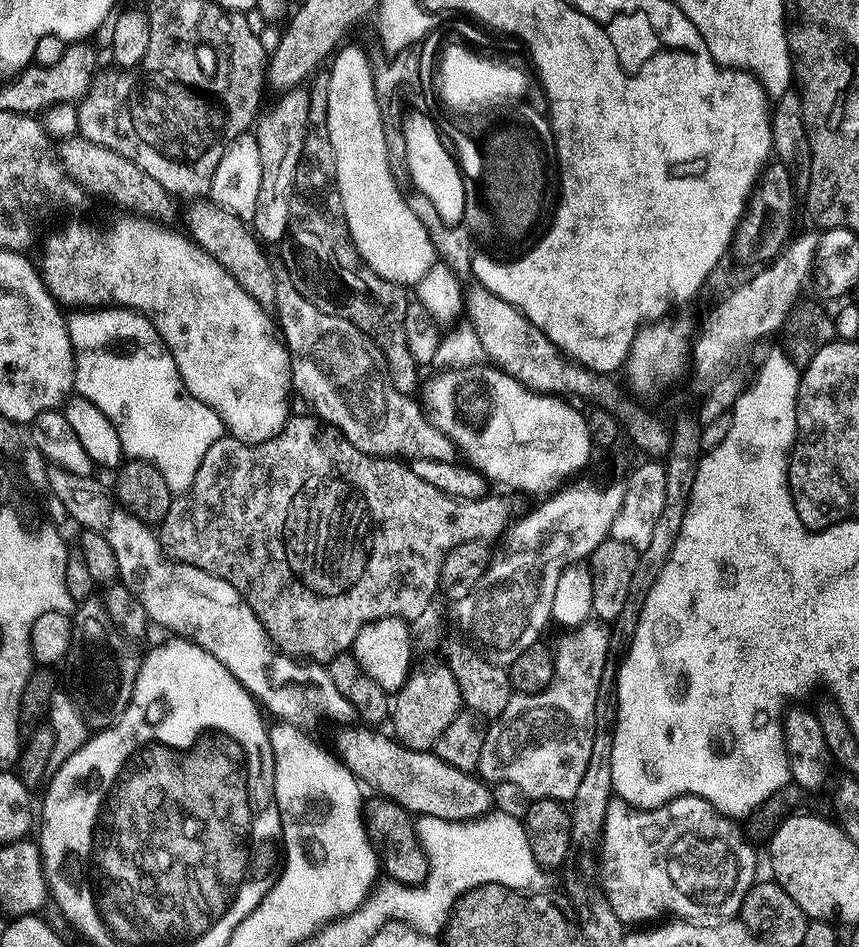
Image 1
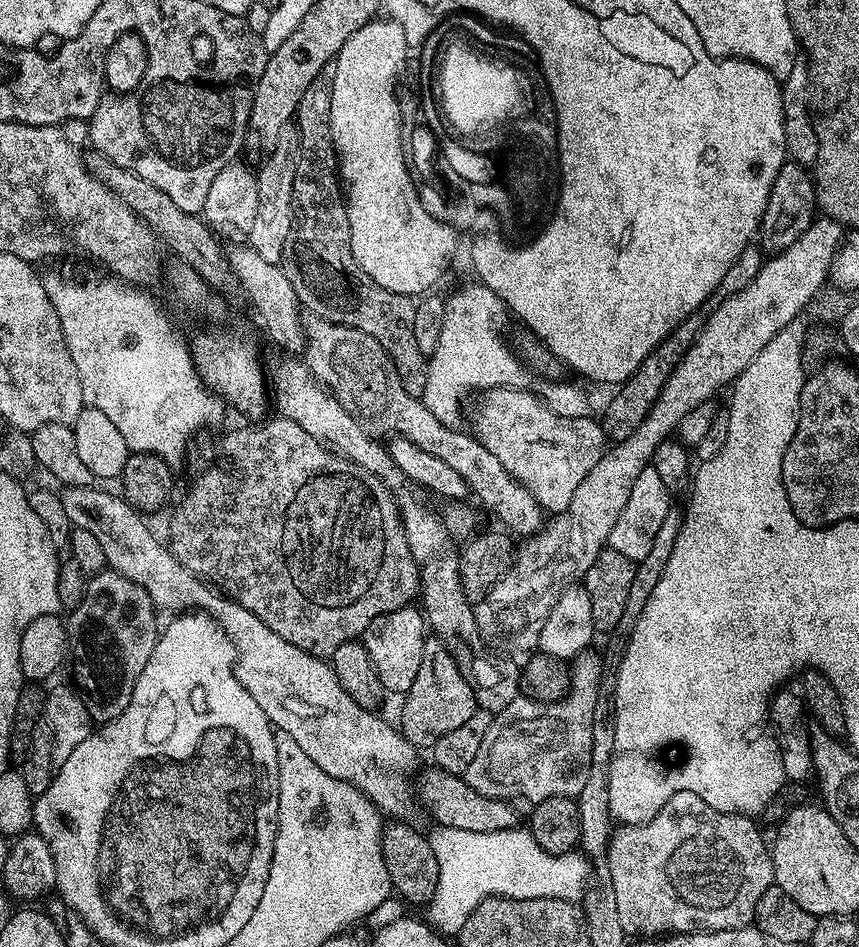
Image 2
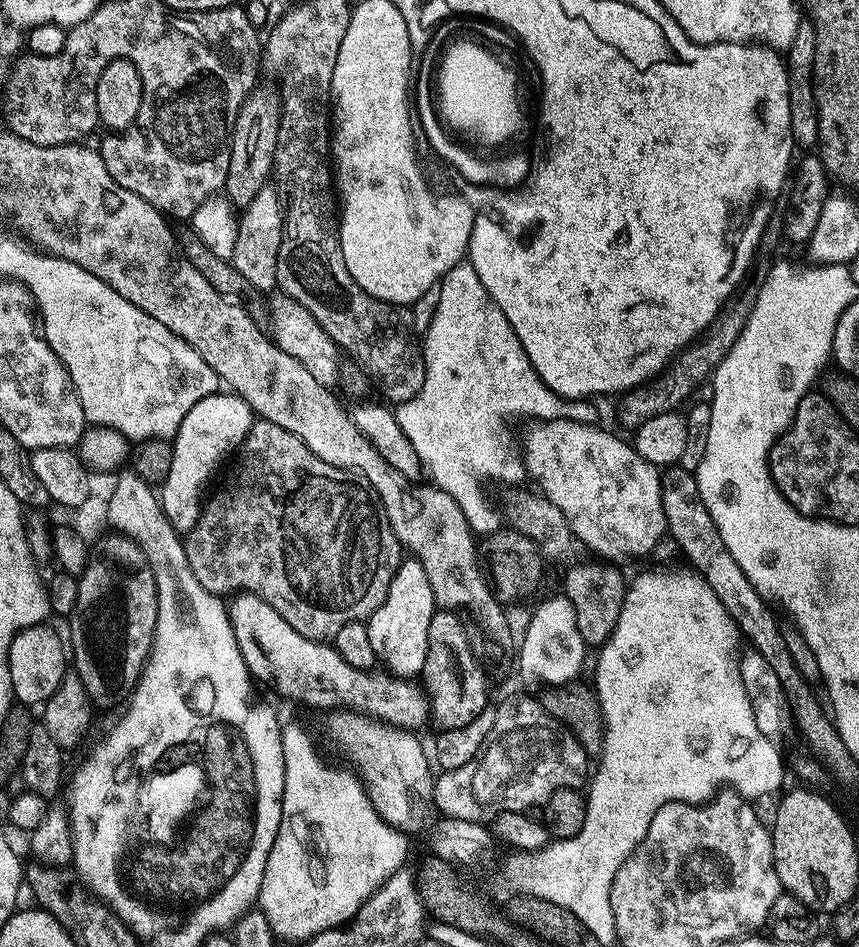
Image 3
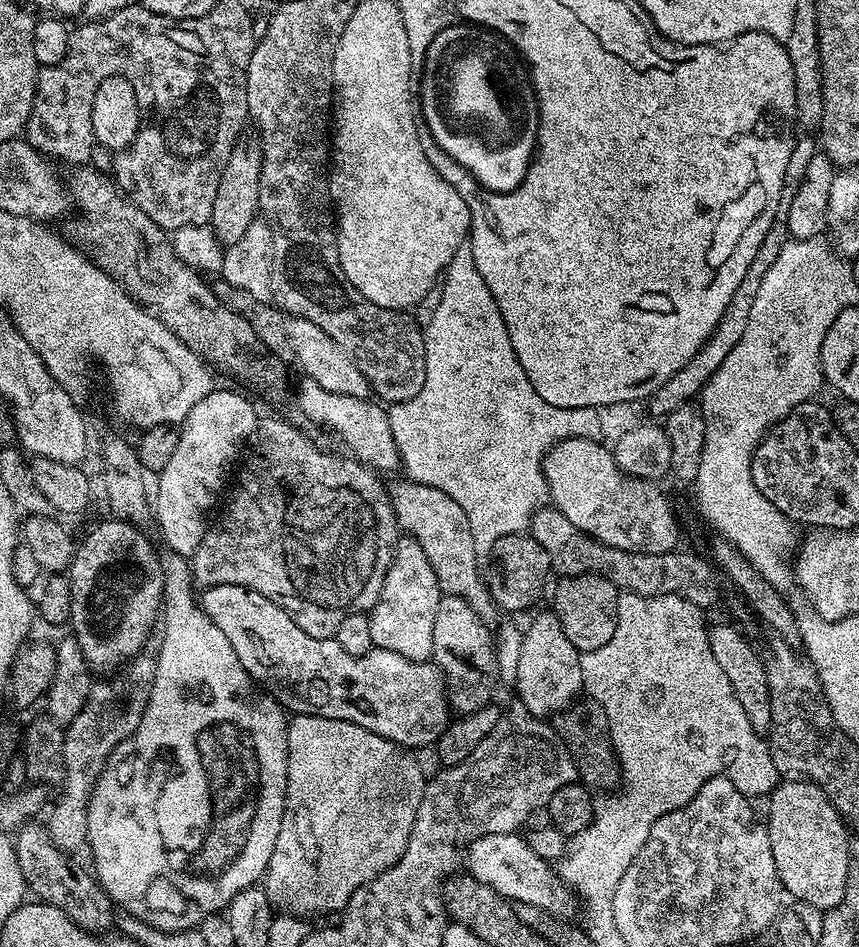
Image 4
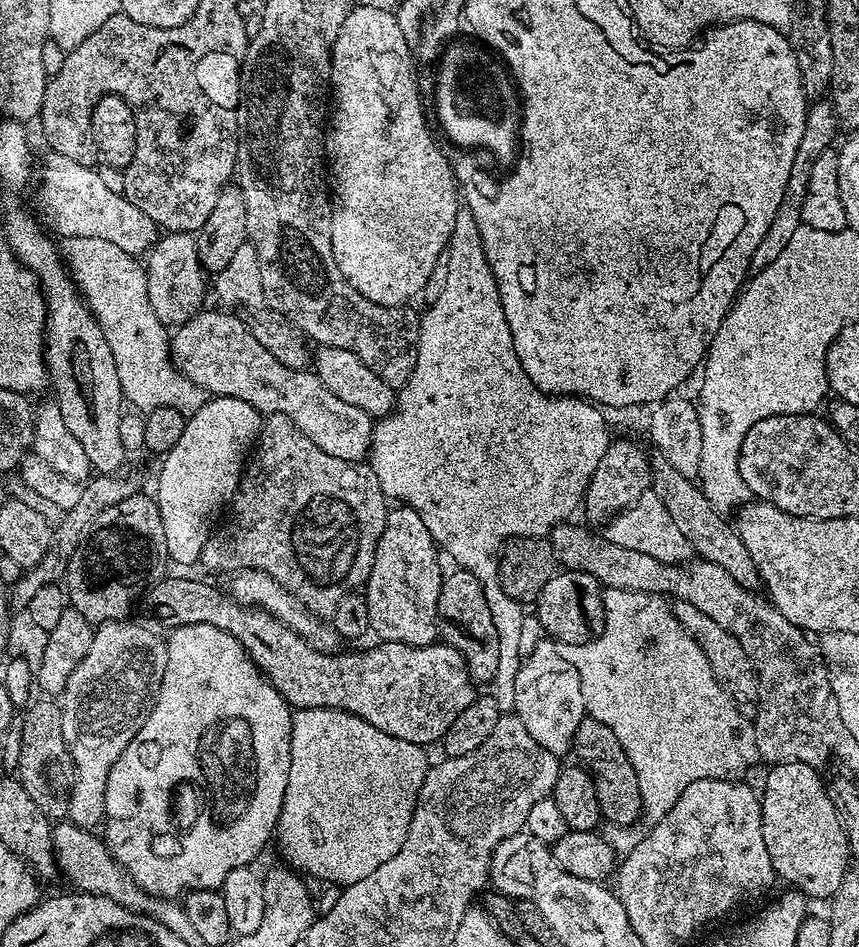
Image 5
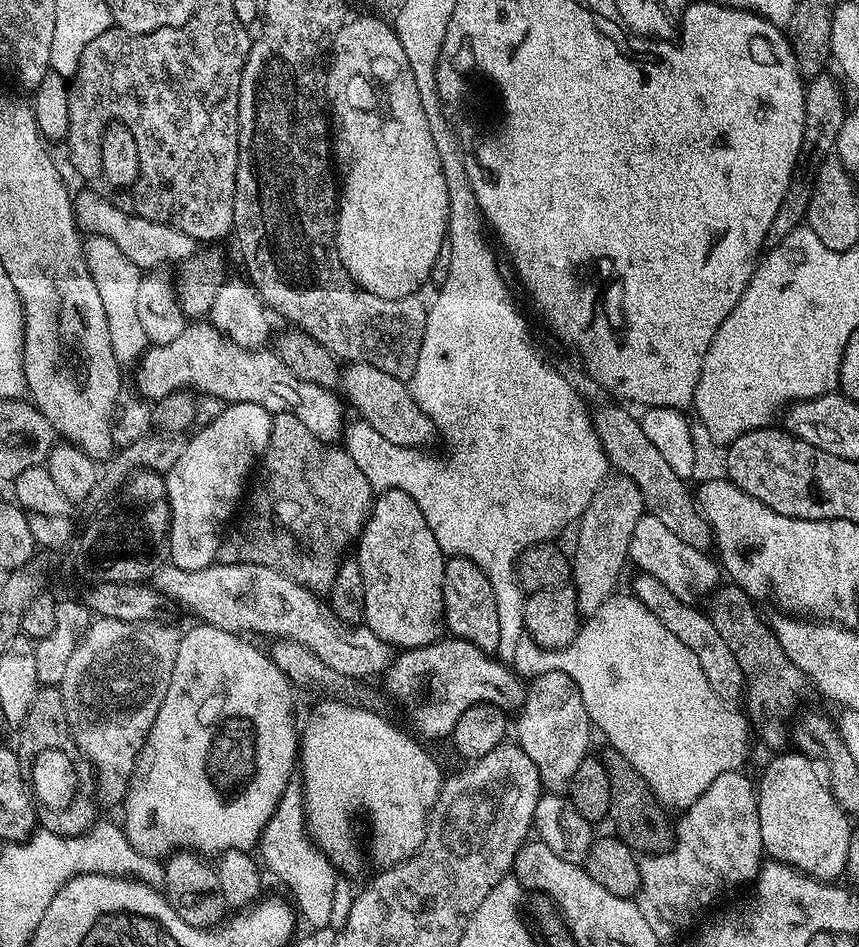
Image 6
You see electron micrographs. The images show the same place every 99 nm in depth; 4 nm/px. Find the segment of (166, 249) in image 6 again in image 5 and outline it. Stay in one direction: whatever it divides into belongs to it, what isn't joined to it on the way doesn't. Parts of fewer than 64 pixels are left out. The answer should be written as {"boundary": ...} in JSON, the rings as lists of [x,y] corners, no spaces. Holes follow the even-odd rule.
{"boundary":[[[54,151],[47,155],[40,172],[38,168],[40,189],[36,192],[34,212],[49,233],[60,238],[106,238],[106,242],[114,242],[118,250],[137,258],[151,249],[158,239],[156,223],[146,218],[146,214],[117,189],[115,192],[96,173],[95,167],[87,168],[82,162],[74,162],[74,158],[66,158]]]}

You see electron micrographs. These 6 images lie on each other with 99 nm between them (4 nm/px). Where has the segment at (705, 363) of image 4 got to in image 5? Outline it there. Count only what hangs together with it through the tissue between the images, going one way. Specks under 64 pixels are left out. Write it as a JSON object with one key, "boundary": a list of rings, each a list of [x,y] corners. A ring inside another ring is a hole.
{"boundary":[[[821,98],[809,103],[806,114],[806,130],[802,130],[802,142],[798,142],[798,154],[794,154],[794,166],[790,166],[790,179],[786,182],[786,194],[782,194],[782,206],[778,206],[778,214],[770,221],[770,230],[766,230],[766,238],[758,242],[758,250],[754,250],[751,271],[757,273],[762,271],[782,250],[786,250],[786,242],[798,230],[802,223],[802,202],[806,202],[806,186],[810,186],[810,170],[814,170],[814,158],[822,154],[822,150],[833,147],[832,139],[836,136],[836,124],[838,128],[838,117],[827,99]]]}

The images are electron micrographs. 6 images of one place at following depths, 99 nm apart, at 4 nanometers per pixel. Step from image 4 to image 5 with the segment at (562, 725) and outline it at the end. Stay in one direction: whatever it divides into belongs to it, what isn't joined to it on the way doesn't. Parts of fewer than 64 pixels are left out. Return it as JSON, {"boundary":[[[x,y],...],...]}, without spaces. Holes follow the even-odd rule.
{"boundary":[[[586,718],[578,726],[572,739],[571,751],[581,765],[588,769],[594,778],[594,786],[598,790],[600,814],[605,821],[609,820],[612,826],[632,826],[641,819],[644,807],[642,806],[642,790],[638,790],[638,774],[626,758],[626,750],[622,750],[622,742],[614,735],[614,730],[606,726],[606,722],[598,722]]]}

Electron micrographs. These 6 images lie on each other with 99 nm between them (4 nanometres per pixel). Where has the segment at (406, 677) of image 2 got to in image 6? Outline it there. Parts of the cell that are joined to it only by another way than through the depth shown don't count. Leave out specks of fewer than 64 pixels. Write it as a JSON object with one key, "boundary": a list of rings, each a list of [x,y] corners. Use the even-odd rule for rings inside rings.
{"boundary":[[[391,488],[373,499],[372,515],[355,545],[354,559],[362,570],[366,590],[363,623],[378,638],[396,650],[421,648],[441,639],[445,631],[442,586],[446,557],[410,494]]]}

